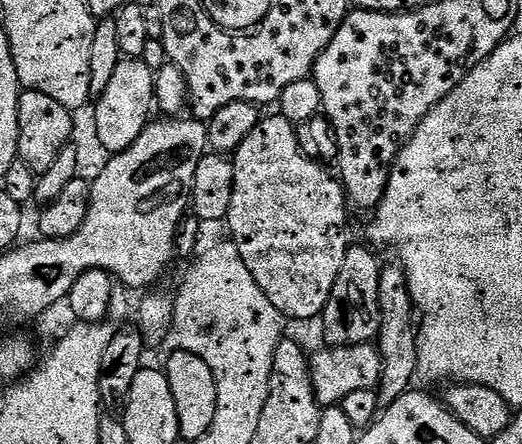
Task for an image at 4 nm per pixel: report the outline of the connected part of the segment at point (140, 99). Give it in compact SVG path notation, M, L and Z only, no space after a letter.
M122 58L119 66L115 66L115 74L111 74L111 82L107 90L96 97L95 115L99 128L99 139L111 154L127 150L143 134L143 130L151 123L155 112L156 82L154 69L141 58Z

